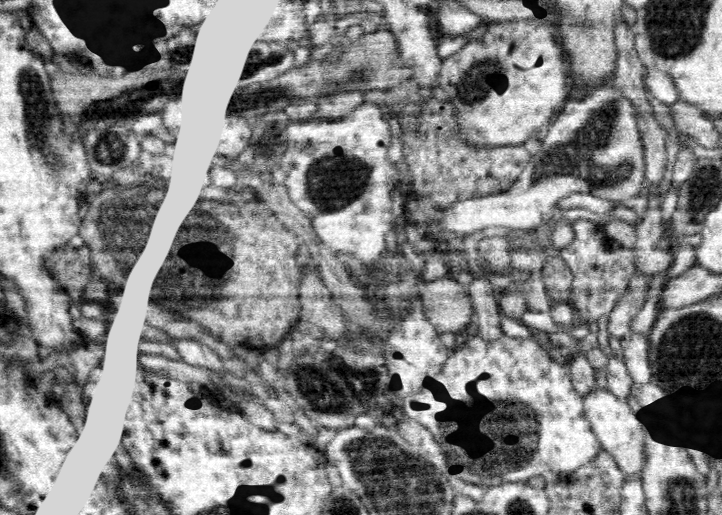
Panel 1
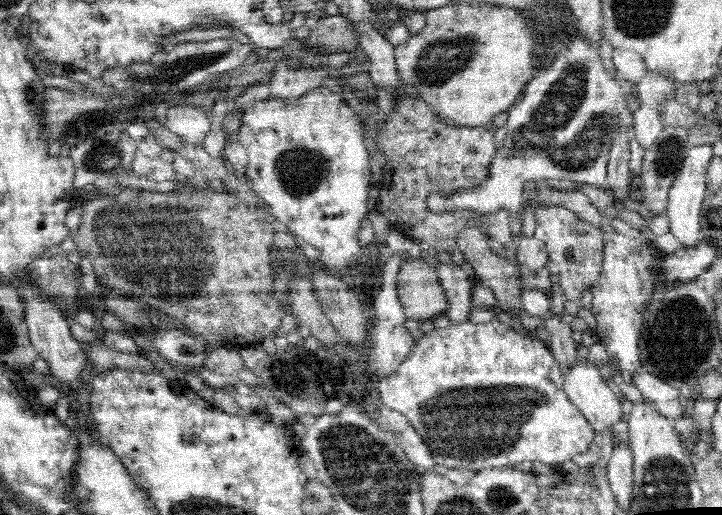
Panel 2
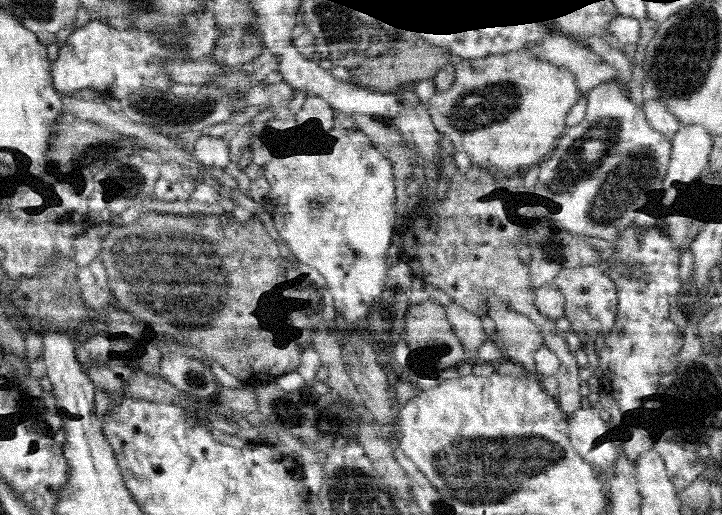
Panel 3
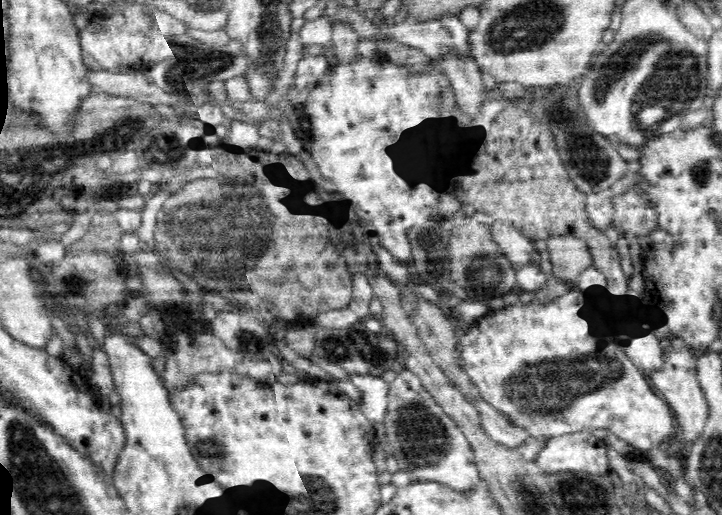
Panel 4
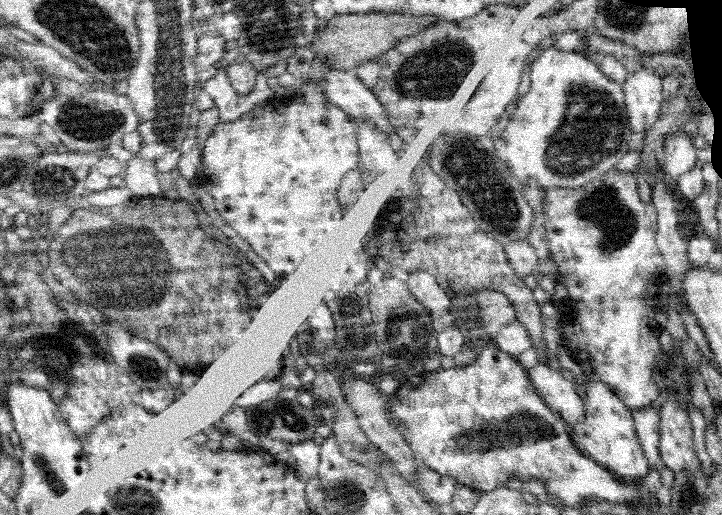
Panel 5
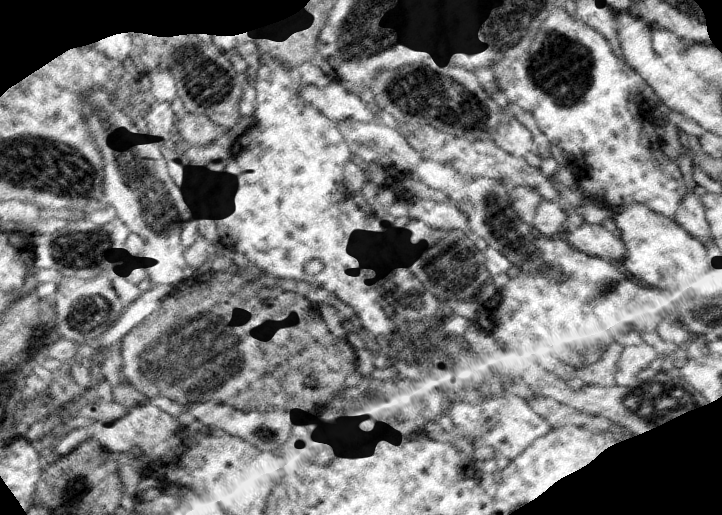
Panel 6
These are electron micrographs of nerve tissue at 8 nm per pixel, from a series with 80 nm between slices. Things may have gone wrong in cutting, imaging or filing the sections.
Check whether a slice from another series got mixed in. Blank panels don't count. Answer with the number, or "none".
none

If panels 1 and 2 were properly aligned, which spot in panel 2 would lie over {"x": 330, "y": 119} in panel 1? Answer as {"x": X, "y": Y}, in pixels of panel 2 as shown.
{"x": 289, "y": 105}

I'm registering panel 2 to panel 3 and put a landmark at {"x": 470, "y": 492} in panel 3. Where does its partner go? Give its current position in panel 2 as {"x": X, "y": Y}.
{"x": 467, "y": 444}

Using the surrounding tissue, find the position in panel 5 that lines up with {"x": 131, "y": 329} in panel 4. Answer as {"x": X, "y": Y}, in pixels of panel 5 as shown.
{"x": 30, "y": 362}

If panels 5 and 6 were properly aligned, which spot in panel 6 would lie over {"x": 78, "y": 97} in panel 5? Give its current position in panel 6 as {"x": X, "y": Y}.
{"x": 60, "y": 225}

